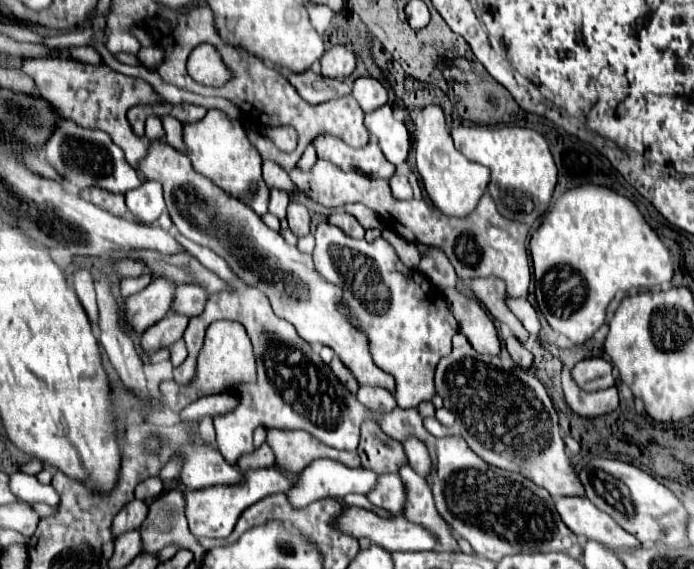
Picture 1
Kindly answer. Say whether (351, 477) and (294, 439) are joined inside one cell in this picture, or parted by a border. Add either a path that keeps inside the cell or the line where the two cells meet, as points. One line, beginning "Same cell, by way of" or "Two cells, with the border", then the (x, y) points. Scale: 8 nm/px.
Two cells, with the border (294, 477), (299, 475), (313, 460), (318, 460), (319, 458), (338, 460), (349, 468), (362, 467)

